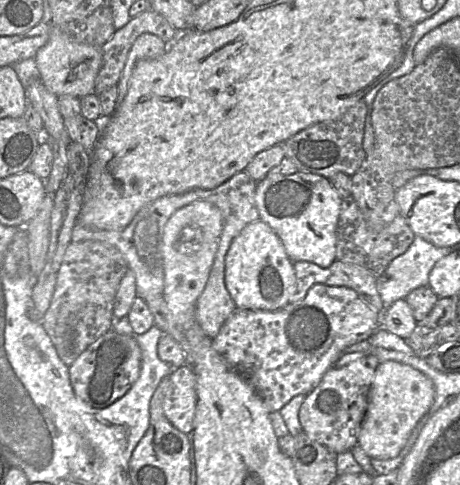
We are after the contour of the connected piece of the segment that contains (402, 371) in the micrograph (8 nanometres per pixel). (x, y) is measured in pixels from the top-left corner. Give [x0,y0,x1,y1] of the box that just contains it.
[358,360,434,458]

